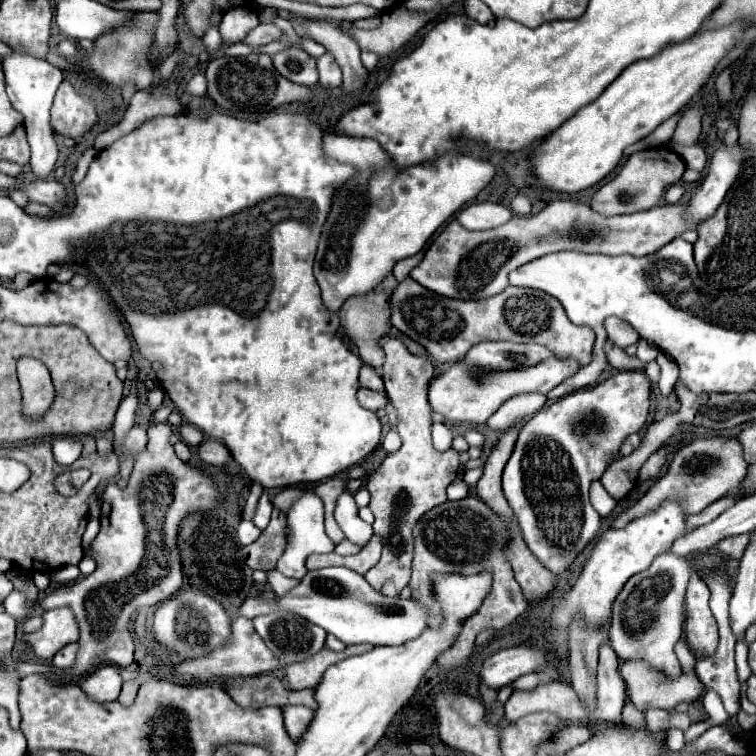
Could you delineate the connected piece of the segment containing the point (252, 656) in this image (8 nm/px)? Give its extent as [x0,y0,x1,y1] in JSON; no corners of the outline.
[175,617,281,683]

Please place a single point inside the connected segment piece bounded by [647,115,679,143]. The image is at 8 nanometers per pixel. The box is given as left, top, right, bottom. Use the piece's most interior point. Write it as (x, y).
(664, 132)

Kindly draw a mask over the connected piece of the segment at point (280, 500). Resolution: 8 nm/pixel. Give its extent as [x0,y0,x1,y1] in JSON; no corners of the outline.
[273,487,303,513]

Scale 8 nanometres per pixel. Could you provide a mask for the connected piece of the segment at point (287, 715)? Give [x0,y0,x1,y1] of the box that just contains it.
[281,705,313,741]

